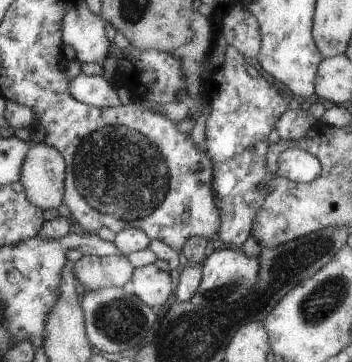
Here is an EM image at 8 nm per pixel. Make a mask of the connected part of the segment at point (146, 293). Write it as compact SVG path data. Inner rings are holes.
M154 263L134 268L130 280L133 294L155 310L163 306L171 294L169 273L157 268Z

